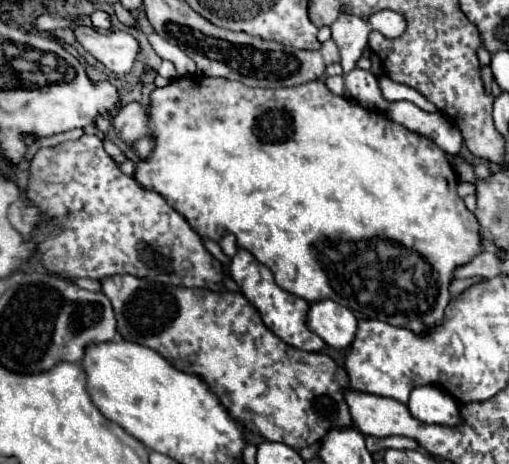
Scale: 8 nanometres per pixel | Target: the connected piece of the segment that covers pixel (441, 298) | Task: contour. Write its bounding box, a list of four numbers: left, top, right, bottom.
[134,75,480,331]

